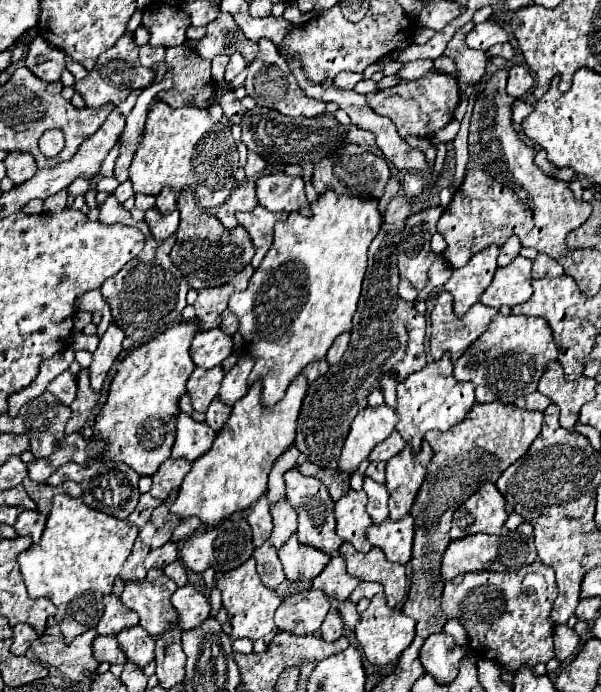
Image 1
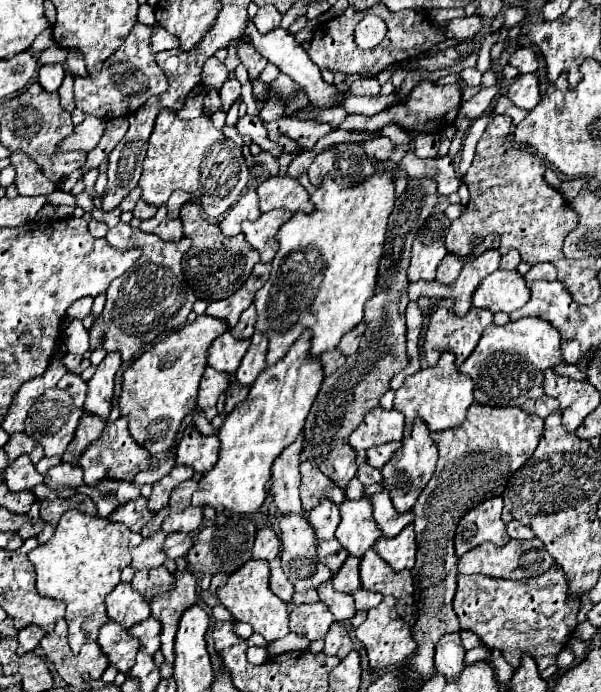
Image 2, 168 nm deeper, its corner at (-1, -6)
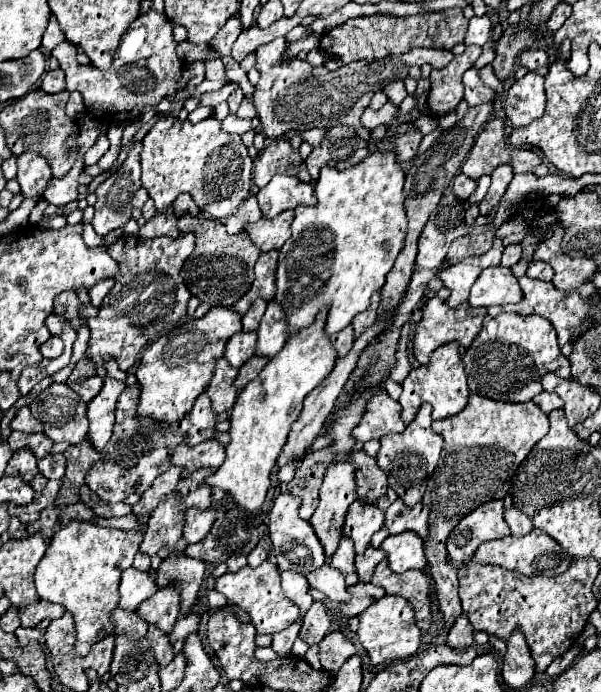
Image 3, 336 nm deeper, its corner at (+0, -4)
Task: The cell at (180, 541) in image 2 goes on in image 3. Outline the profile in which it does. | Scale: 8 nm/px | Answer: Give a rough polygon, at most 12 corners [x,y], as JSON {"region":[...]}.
{"region":[[216,509],[186,511],[184,539],[198,543],[216,521]]}

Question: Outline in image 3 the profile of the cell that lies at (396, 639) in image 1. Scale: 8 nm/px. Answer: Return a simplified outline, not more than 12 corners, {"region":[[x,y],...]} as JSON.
{"region":[[384,595],[360,619],[358,639],[374,665],[420,647],[414,609]]}

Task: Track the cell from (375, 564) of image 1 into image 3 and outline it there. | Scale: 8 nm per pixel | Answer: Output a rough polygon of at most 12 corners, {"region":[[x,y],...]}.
{"region":[[380,561],[372,583],[408,599],[418,627],[432,625],[430,579],[422,571],[396,575]]}

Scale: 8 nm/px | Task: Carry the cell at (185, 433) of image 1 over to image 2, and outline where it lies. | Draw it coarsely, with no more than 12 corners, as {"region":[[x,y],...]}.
{"region":[[195,427],[183,431],[175,463],[205,473],[221,443]]}

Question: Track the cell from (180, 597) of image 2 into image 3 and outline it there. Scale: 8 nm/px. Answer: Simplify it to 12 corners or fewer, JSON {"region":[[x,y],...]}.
{"region":[[172,551],[156,569],[158,587],[180,587],[182,611],[194,607],[204,561]]}

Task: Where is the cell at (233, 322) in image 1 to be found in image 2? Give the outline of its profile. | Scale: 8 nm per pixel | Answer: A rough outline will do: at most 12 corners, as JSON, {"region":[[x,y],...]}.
{"region":[[255,307],[241,313],[237,325],[229,329],[235,339],[253,335]]}

